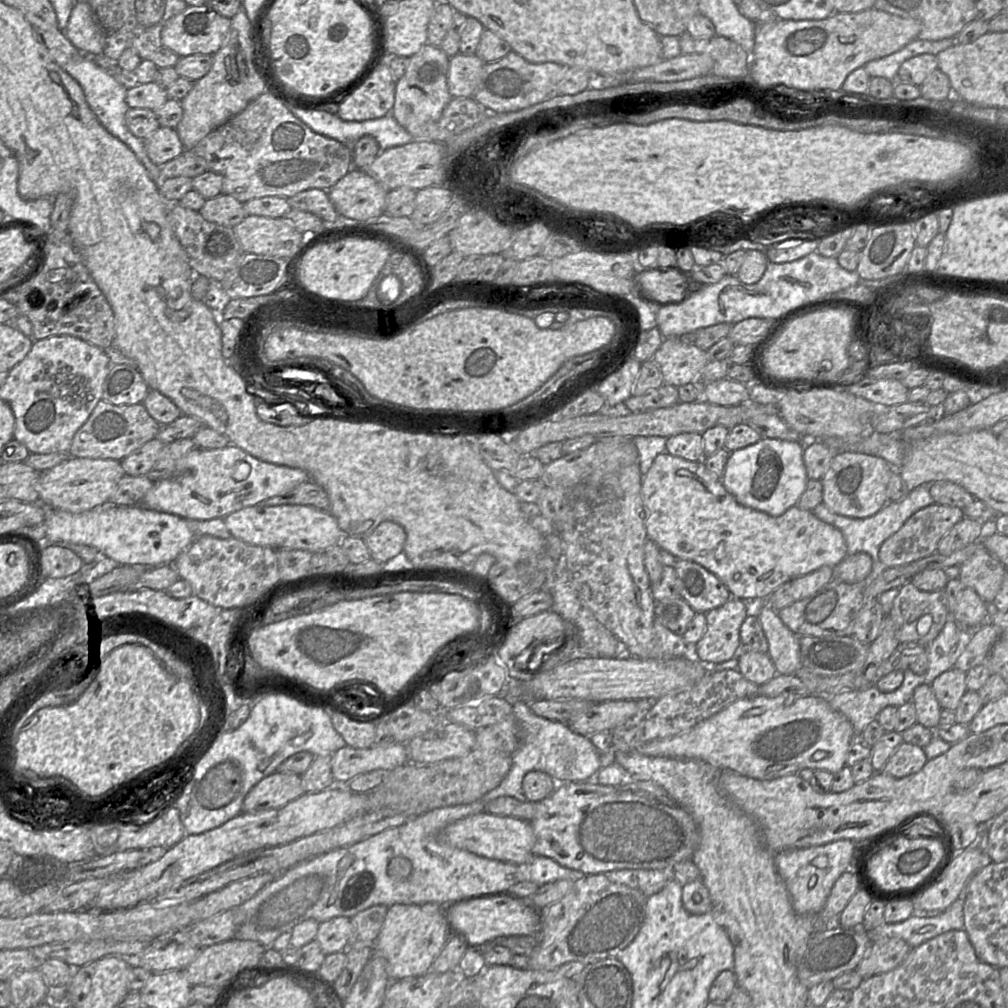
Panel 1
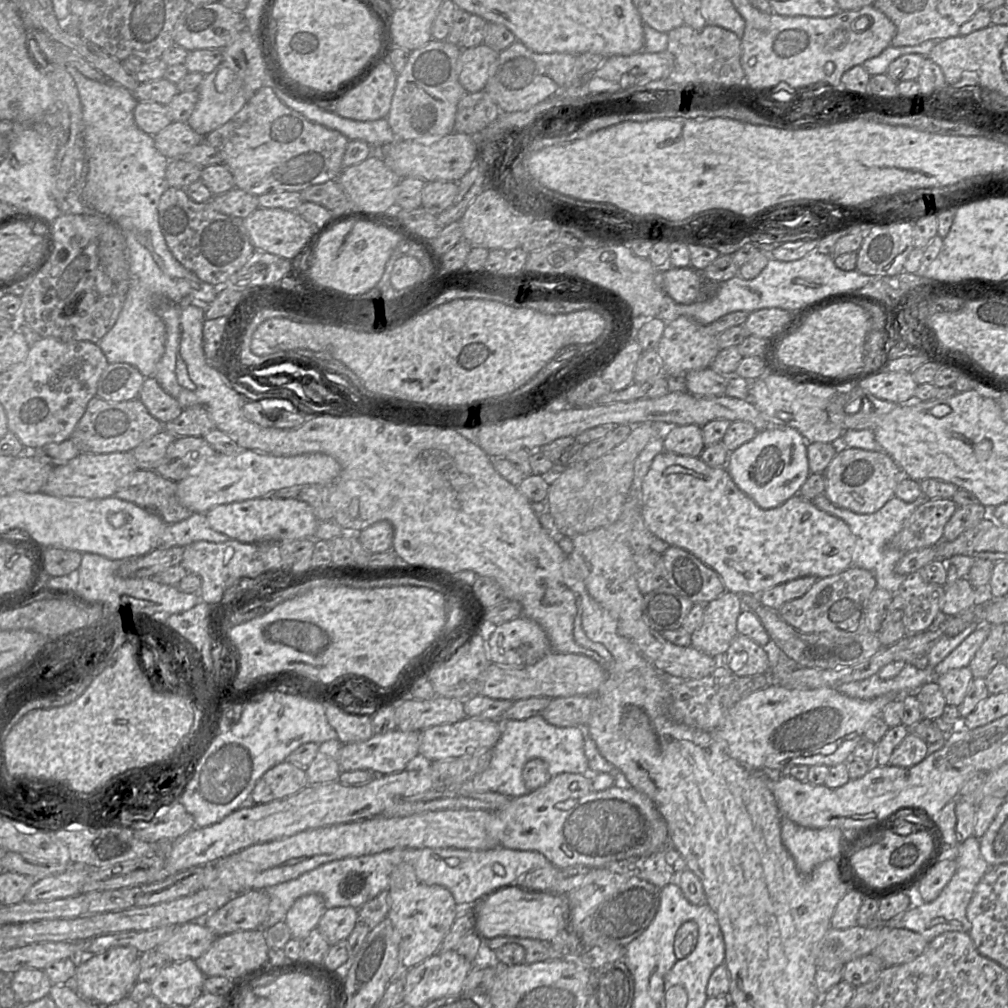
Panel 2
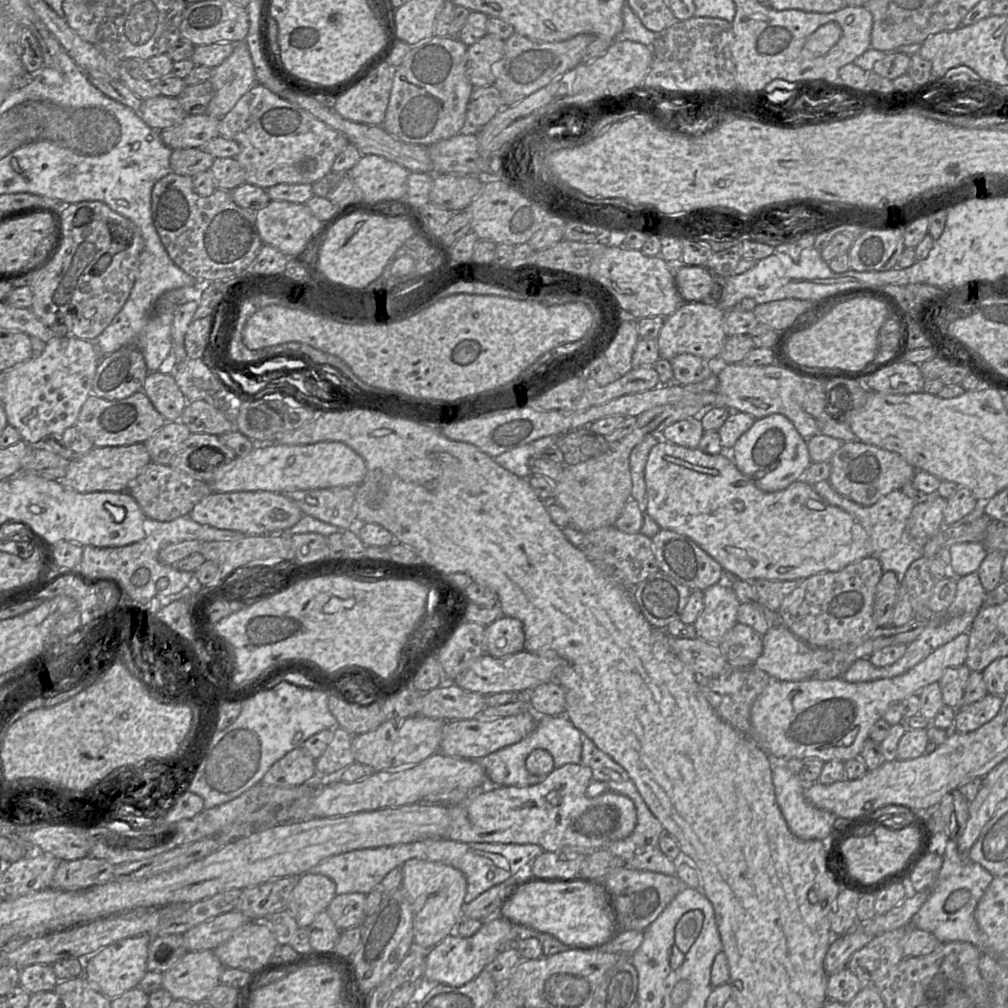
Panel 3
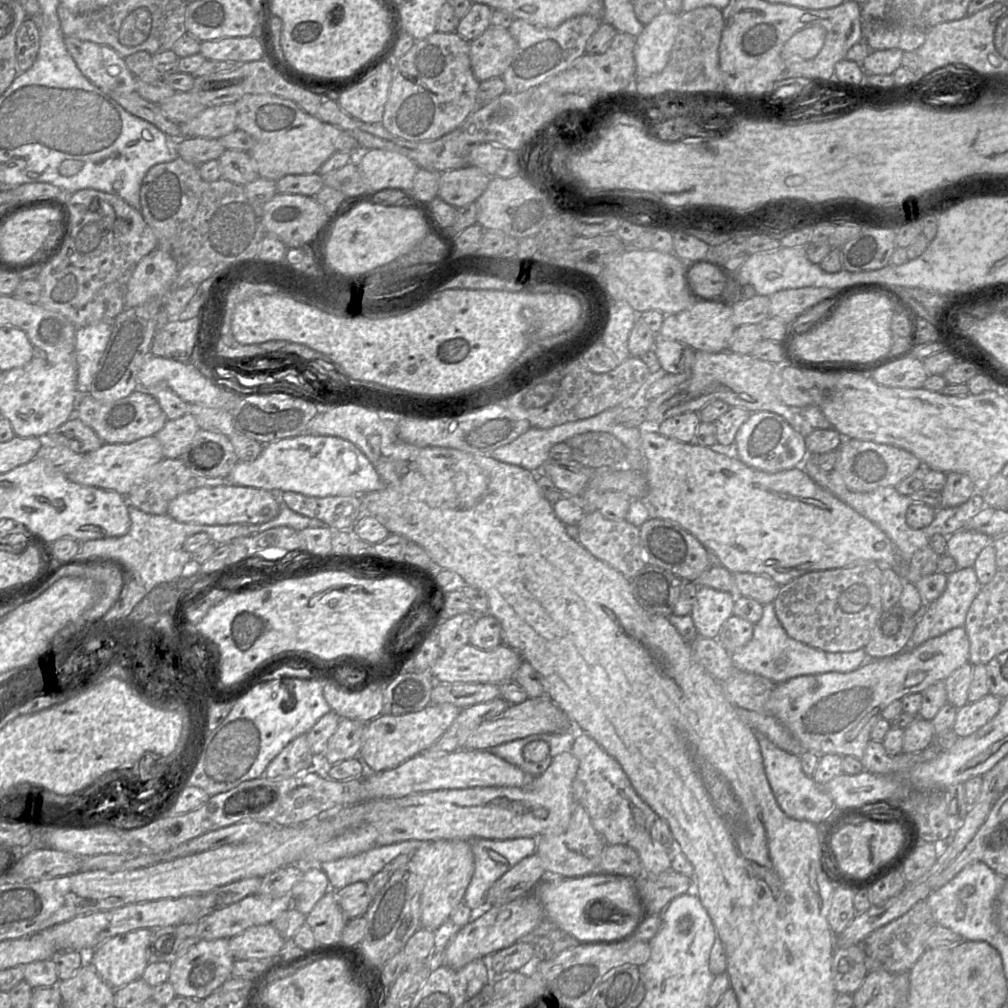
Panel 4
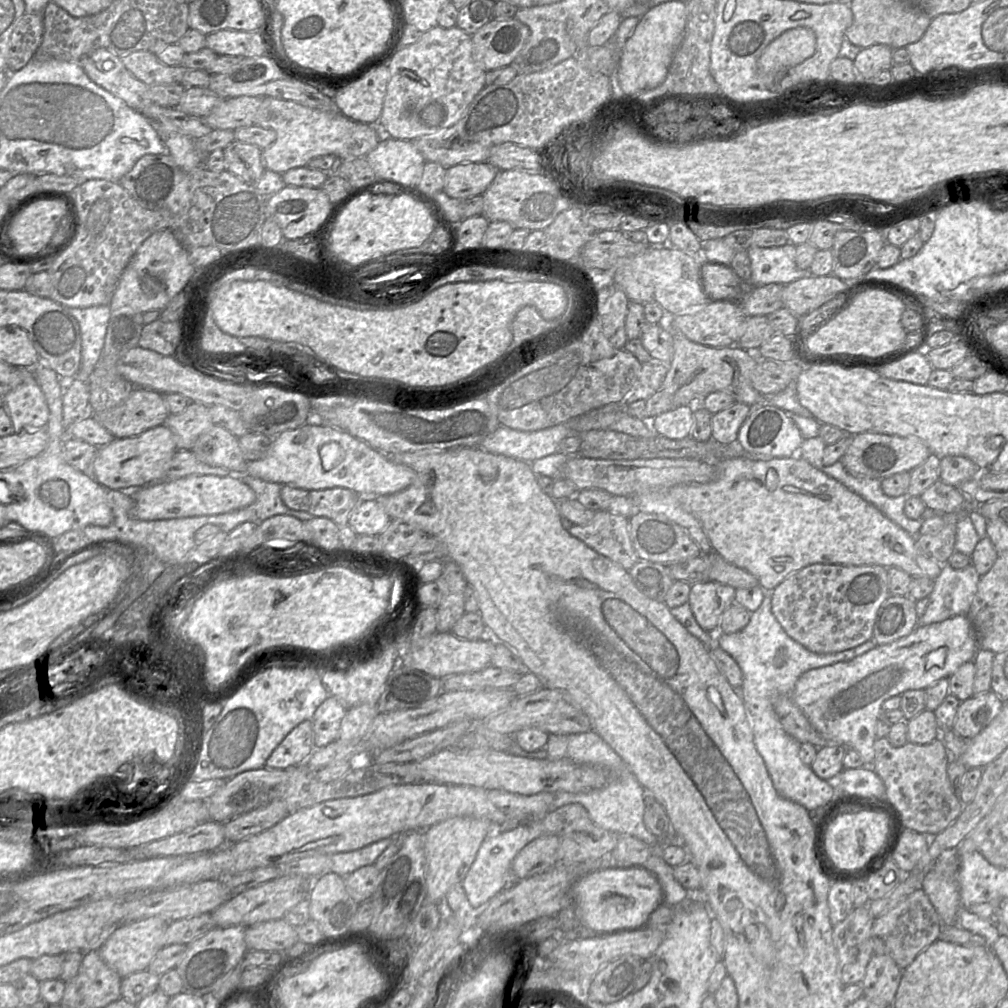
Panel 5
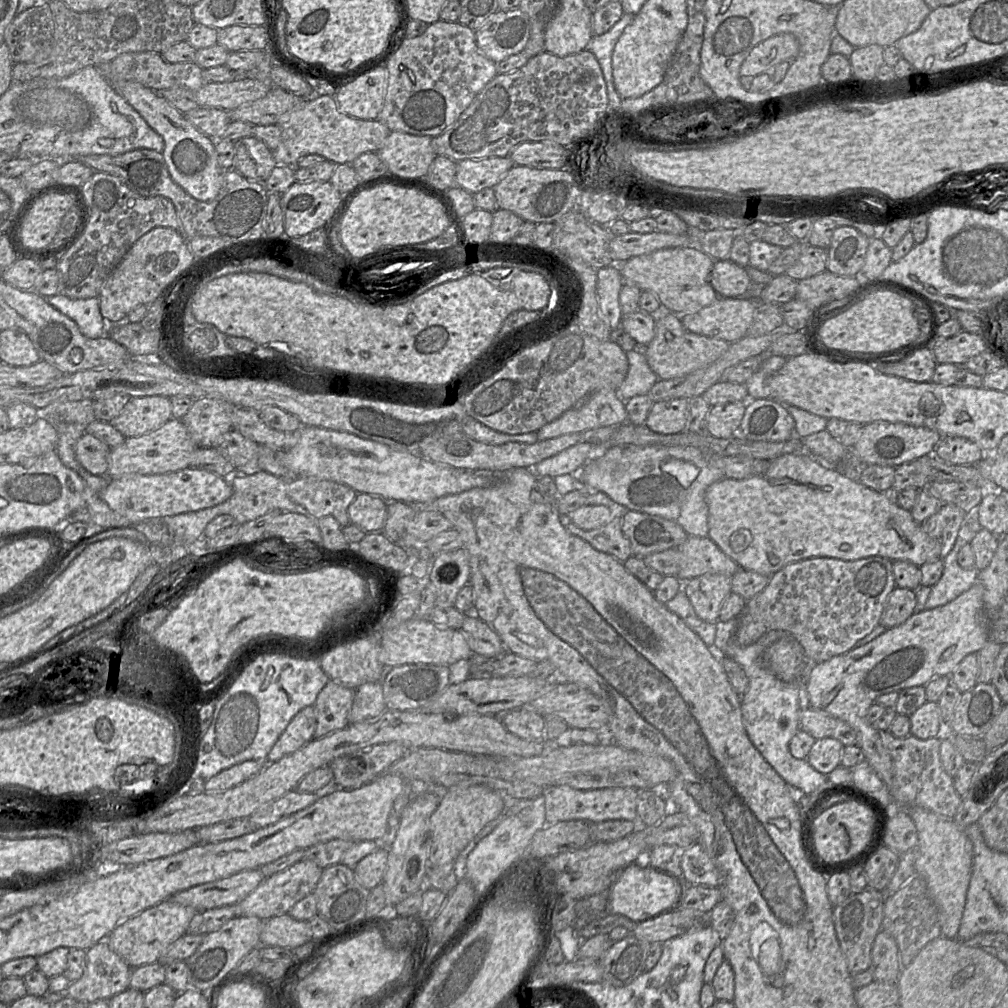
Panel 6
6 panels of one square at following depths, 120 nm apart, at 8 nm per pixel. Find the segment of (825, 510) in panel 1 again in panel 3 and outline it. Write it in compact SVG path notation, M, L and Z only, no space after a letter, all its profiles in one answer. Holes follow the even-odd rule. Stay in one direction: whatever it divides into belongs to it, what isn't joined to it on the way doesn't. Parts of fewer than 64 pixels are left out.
M828 480L817 482L813 487L818 495L830 504L850 513L863 526L872 541L872 556L880 561L884 572L895 572L899 582L903 583L909 566L913 561L923 556L924 547L930 539L917 538L909 532L908 518L917 503L904 494L901 489L893 490L871 506L863 506L839 494Z

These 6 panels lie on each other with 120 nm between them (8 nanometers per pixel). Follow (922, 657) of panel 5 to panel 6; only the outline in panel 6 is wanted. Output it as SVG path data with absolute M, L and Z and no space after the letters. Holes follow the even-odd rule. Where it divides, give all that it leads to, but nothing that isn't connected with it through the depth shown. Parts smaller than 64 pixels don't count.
M976 582L969 590L949 603L933 609L915 612L904 623L887 629L863 646L854 647L846 653L820 663L811 663L811 669L805 682L809 706L845 721L855 730L857 745L862 749L865 760L888 789L893 777L892 760L882 744L881 732L866 719L869 707L882 694L899 692L913 686L925 686L937 676L950 677L966 655L979 652L988 641L989 633L983 603L983 586Z

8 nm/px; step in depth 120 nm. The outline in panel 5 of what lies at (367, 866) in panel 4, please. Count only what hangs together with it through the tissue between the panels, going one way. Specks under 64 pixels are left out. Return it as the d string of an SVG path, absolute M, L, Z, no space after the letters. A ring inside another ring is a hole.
M384 838L357 850L332 854L330 872L346 877L363 866L374 864L393 838Z

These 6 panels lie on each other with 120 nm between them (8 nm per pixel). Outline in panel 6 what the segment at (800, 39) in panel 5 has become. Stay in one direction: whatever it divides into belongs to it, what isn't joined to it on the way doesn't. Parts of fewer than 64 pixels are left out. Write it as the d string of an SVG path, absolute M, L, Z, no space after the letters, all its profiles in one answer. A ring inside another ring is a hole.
M791 33L772 36L755 46L740 67L740 76L757 76L783 62L789 64L799 53L799 42Z

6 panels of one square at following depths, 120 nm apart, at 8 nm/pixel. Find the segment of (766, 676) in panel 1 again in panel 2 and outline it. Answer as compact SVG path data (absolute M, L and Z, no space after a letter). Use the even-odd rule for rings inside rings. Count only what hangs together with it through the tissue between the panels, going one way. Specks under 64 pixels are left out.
M738 633L720 662L737 676L766 674L770 670L766 650L751 638Z

